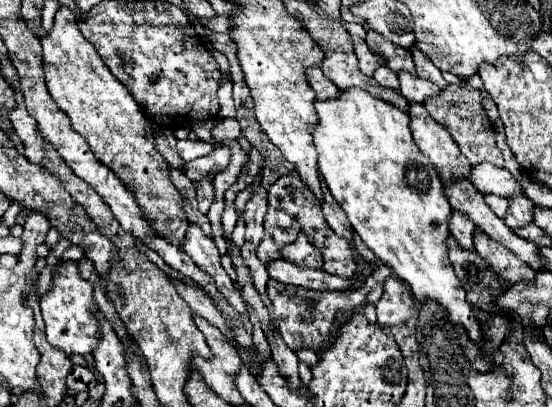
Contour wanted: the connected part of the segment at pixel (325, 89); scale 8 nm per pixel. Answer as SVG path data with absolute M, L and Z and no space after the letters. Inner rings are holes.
M309 69L307 71L311 87L317 93L317 99L337 99L339 97L339 89L335 87L335 83L331 83L331 79L325 77L325 73L321 69Z

